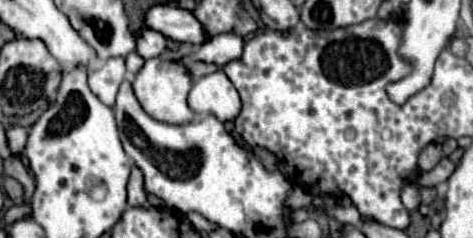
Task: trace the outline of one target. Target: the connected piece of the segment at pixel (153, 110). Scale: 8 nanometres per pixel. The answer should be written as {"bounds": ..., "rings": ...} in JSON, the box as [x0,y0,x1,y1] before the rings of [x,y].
{"bounds":[133,53,195,125],"rings":[[[161,53],[159,57],[145,59],[143,67],[135,75],[133,91],[135,91],[135,97],[141,103],[141,107],[153,119],[163,121],[163,123],[181,125],[181,123],[189,123],[195,119],[195,113],[187,105],[187,93],[191,89],[191,83],[193,83],[193,75],[189,73],[189,69],[179,59],[167,57],[165,53]]]}

